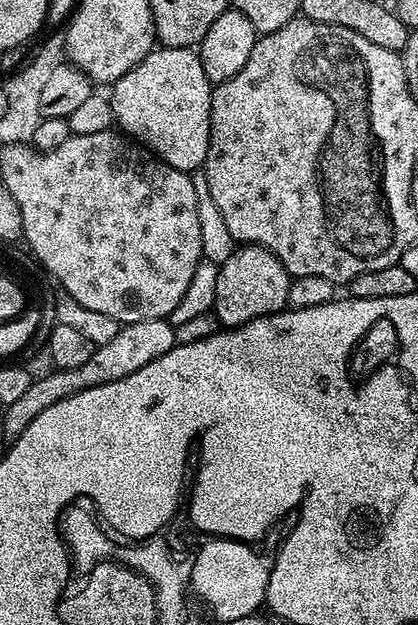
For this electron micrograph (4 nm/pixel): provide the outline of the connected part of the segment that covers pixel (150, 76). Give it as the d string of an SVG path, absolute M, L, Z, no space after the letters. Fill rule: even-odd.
M153 48L137 66L130 68L126 76L111 83L112 117L115 125L133 143L151 152L161 162L185 172L196 172L206 160L210 148L210 104L214 84L202 72L199 53L192 48Z

